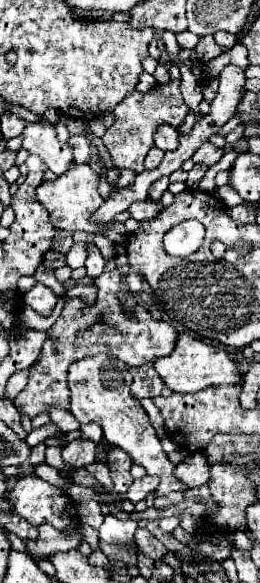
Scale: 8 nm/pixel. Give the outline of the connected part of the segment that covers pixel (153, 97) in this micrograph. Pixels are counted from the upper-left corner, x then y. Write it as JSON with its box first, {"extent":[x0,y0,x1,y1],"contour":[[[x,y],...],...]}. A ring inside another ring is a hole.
{"extent":[103,79,189,173],"contour":[[[172,79],[165,85],[157,85],[153,87],[149,93],[139,93],[133,91],[129,93],[123,103],[119,103],[113,111],[113,125],[107,127],[105,135],[103,135],[103,143],[111,153],[113,165],[115,167],[125,167],[131,169],[135,173],[141,173],[143,167],[143,159],[147,155],[147,151],[153,147],[153,133],[161,123],[169,123],[173,127],[179,127],[187,115],[189,107],[185,105],[183,97],[181,97],[180,80]]]}

